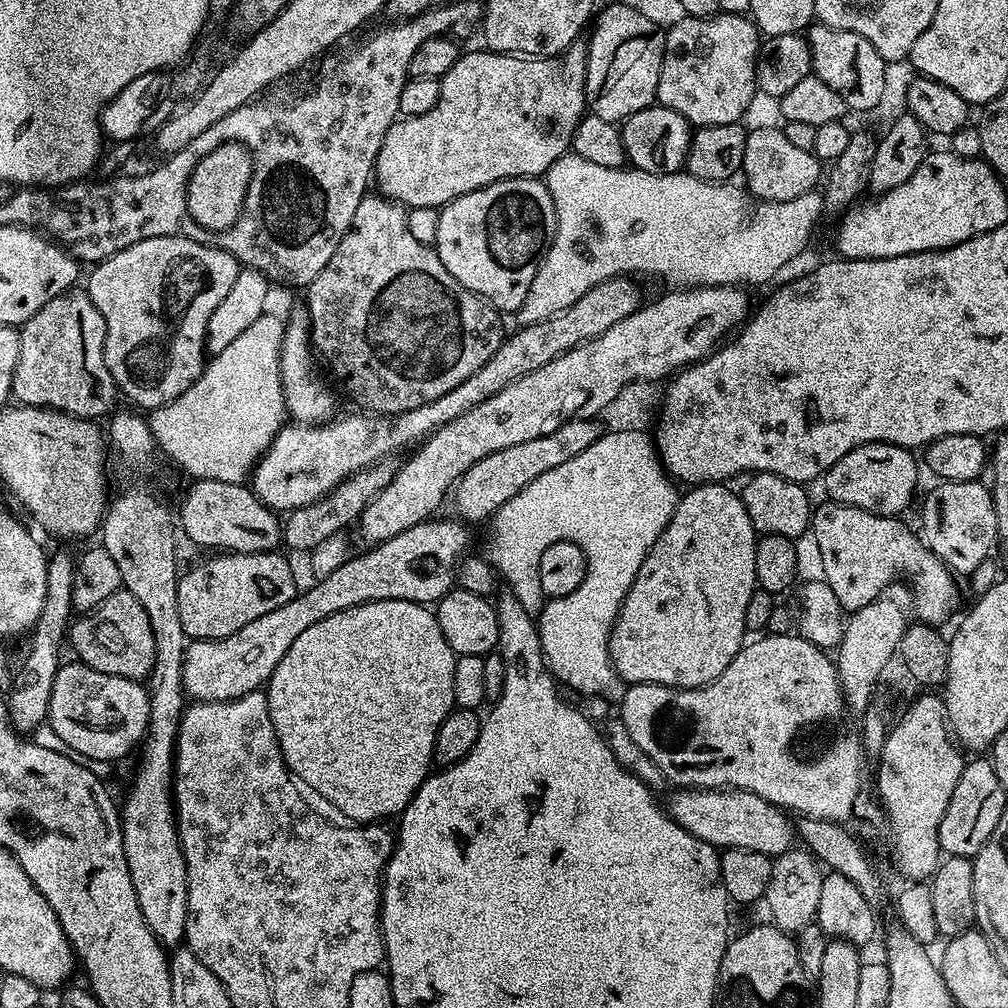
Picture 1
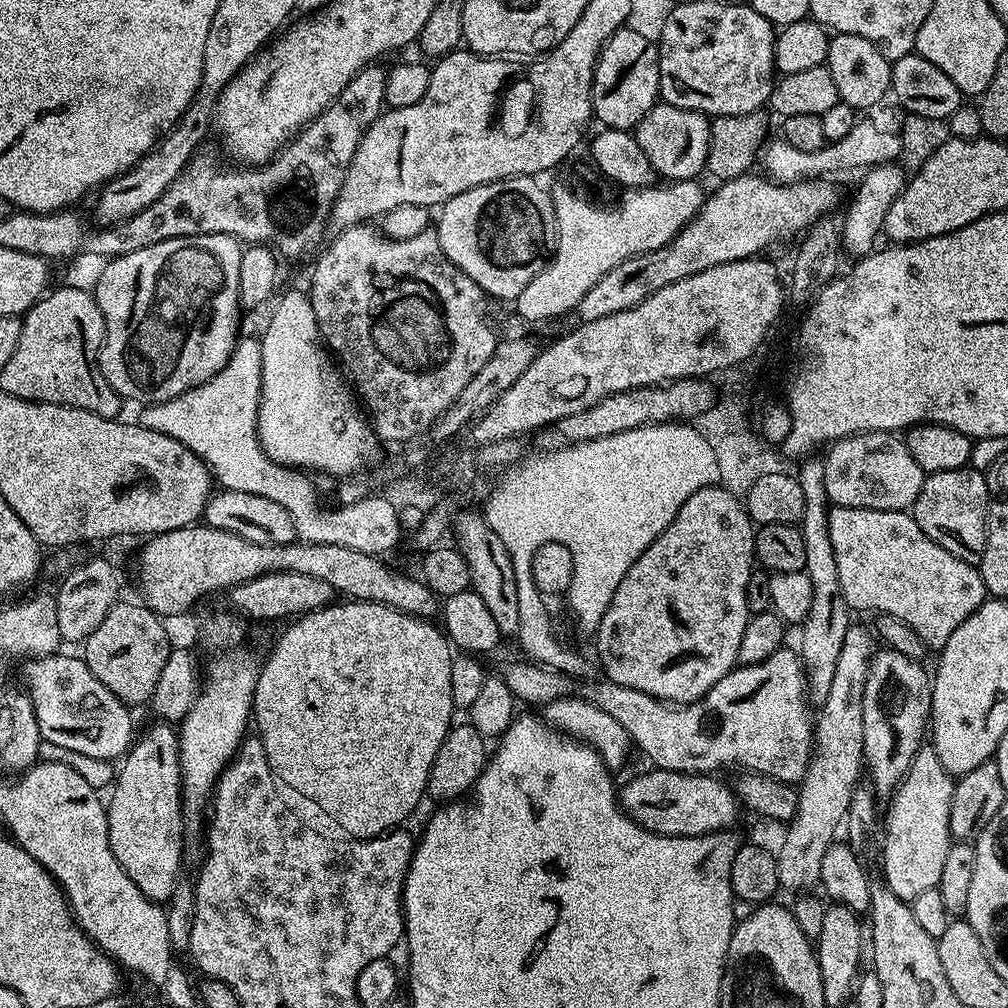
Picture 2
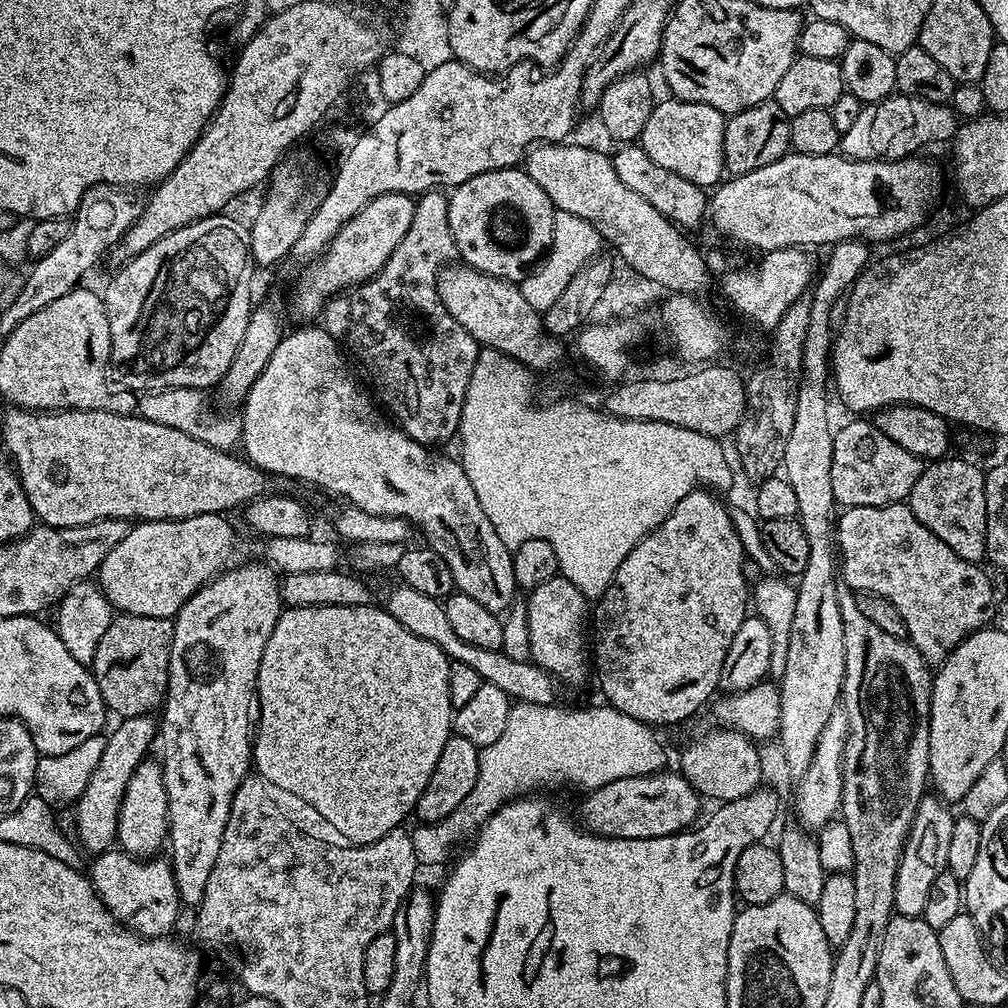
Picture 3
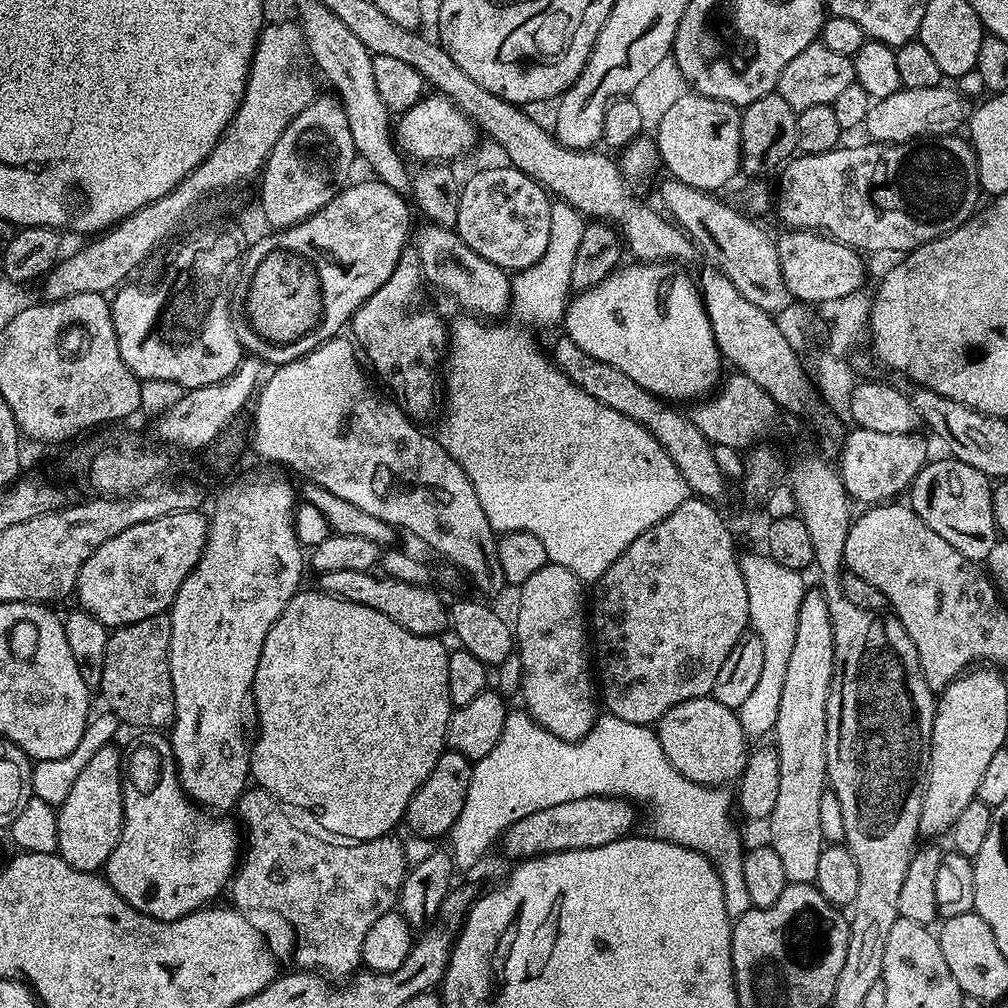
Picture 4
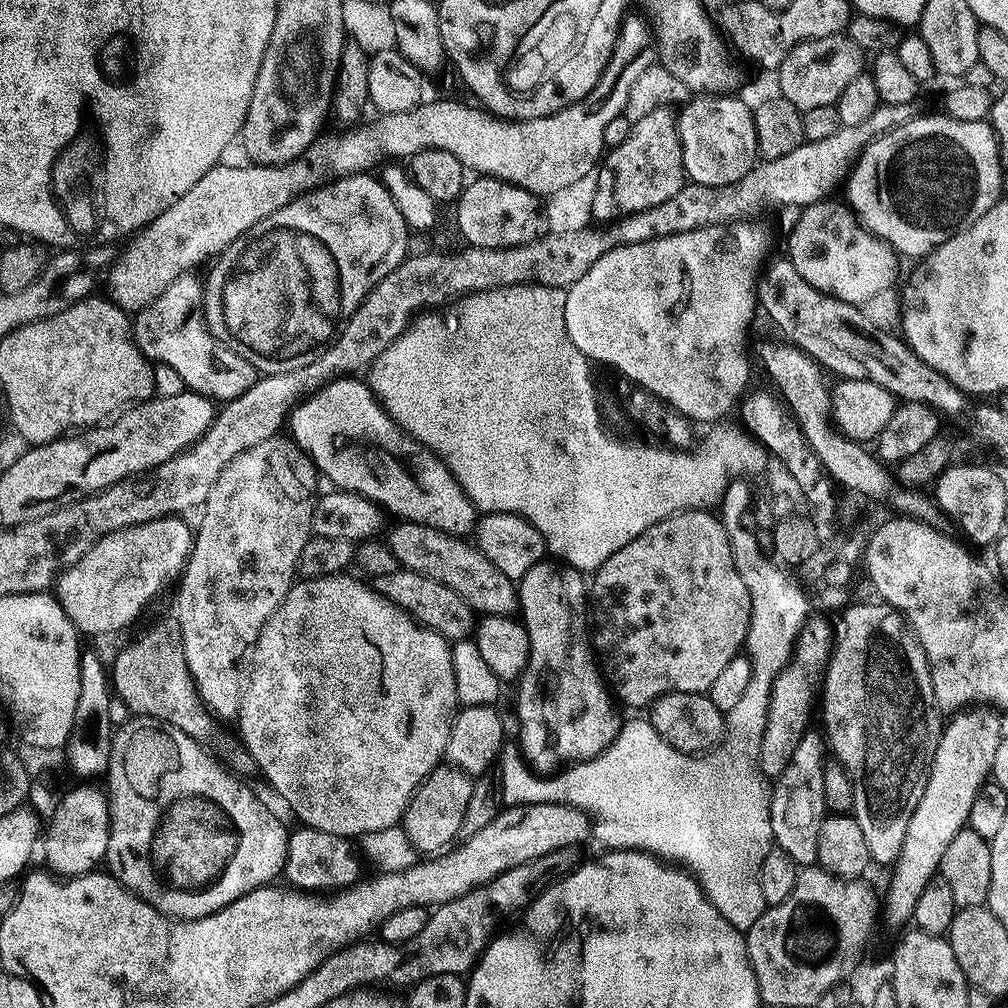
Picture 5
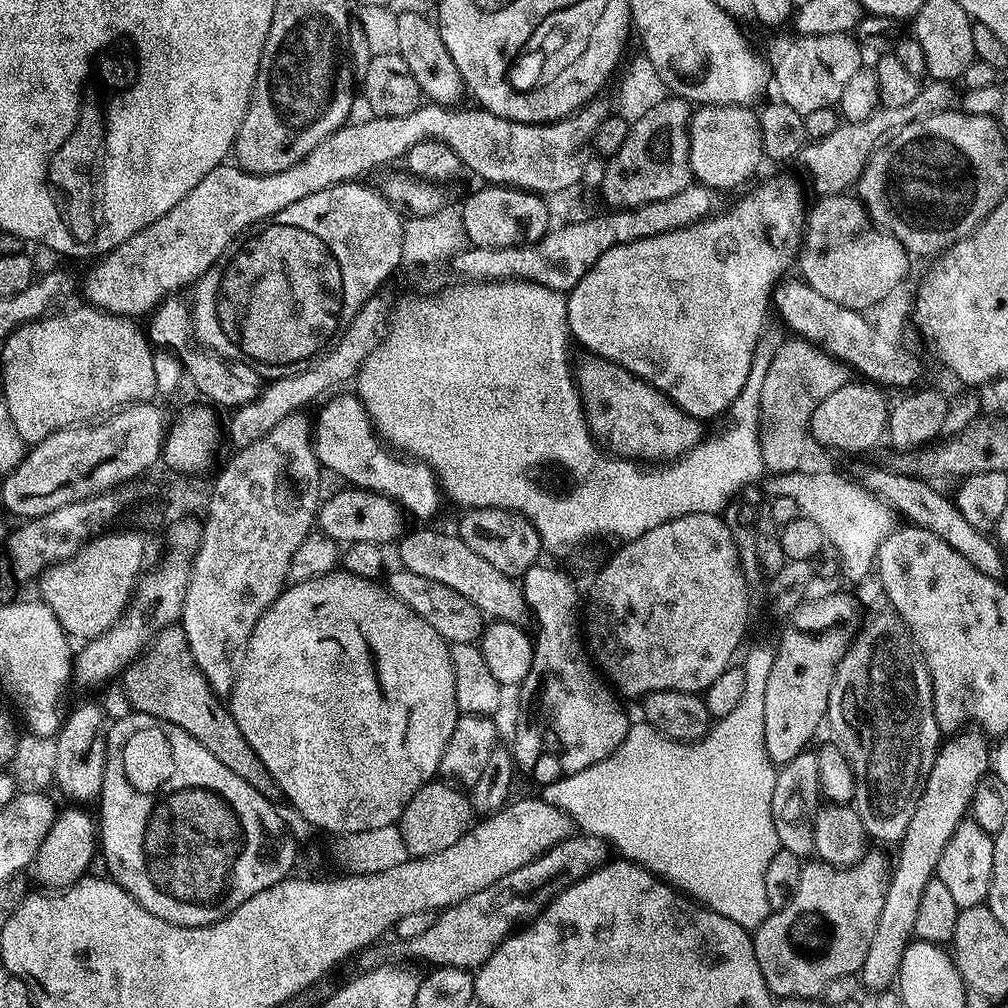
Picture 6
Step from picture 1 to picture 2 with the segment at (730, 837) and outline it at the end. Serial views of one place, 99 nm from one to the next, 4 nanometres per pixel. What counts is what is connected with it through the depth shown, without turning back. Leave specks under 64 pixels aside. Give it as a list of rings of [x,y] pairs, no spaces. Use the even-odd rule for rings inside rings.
[[[644,772],[640,780],[628,780],[618,792],[618,800],[635,824],[659,836],[705,836],[733,827],[738,797],[720,778],[705,778],[691,772]]]

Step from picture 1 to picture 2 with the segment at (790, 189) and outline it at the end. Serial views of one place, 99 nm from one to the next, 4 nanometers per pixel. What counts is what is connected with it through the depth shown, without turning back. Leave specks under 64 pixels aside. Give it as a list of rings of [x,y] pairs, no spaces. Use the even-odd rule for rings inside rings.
[[[861,119],[846,134],[846,138],[834,140],[822,146],[818,151],[797,150],[783,138],[772,138],[761,149],[760,166],[763,173],[778,184],[796,184],[798,181],[819,179],[821,176],[832,176],[834,172],[844,170],[866,170],[874,165],[893,163],[901,157],[902,142],[900,136],[892,128],[883,128],[872,120]]]

